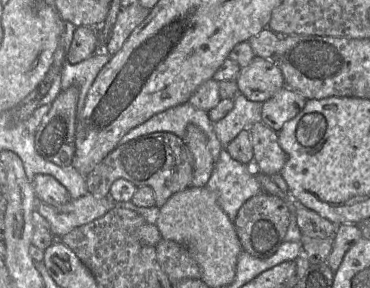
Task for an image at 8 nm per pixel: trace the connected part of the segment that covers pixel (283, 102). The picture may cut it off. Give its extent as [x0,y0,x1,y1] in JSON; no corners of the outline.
[262,86,307,132]

